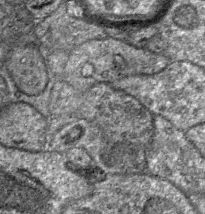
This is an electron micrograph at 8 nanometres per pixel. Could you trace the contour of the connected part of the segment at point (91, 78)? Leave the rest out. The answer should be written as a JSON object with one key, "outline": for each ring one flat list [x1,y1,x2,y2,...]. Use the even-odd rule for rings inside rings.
{"outline":[[112,37,88,40,69,52,62,76,59,77,78,91,86,91,97,83,112,83,129,75,151,75,163,70,170,59,148,48,139,48,128,41]]}

